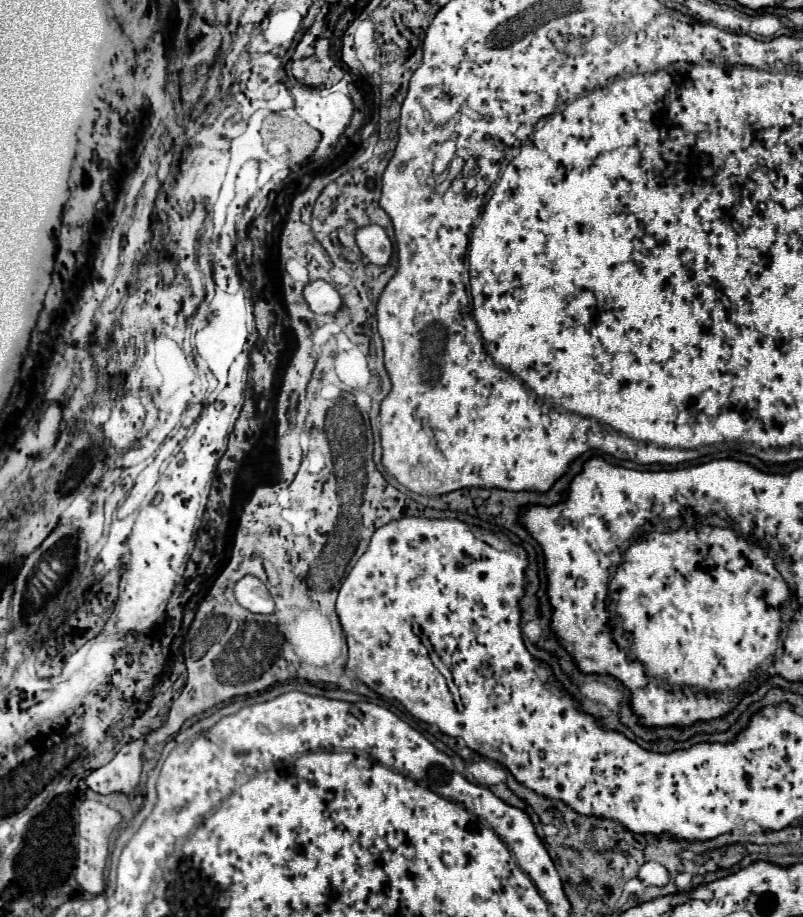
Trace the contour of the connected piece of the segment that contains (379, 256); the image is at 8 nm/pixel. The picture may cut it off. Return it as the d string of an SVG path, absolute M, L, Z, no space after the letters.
M368 224L368 226L358 228L356 244L368 262L378 264L378 266L388 264L390 254L392 254L392 242L386 236L386 230L382 226Z

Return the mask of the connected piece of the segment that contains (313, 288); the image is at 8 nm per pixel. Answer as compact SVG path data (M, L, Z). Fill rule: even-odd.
M326 280L308 282L304 288L304 298L310 310L316 314L334 314L342 306L340 292Z

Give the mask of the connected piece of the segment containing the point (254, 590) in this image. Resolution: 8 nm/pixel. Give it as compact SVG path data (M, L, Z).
M244 576L236 588L236 600L242 608L254 612L254 614L272 614L274 612L274 600L268 588L254 576Z

